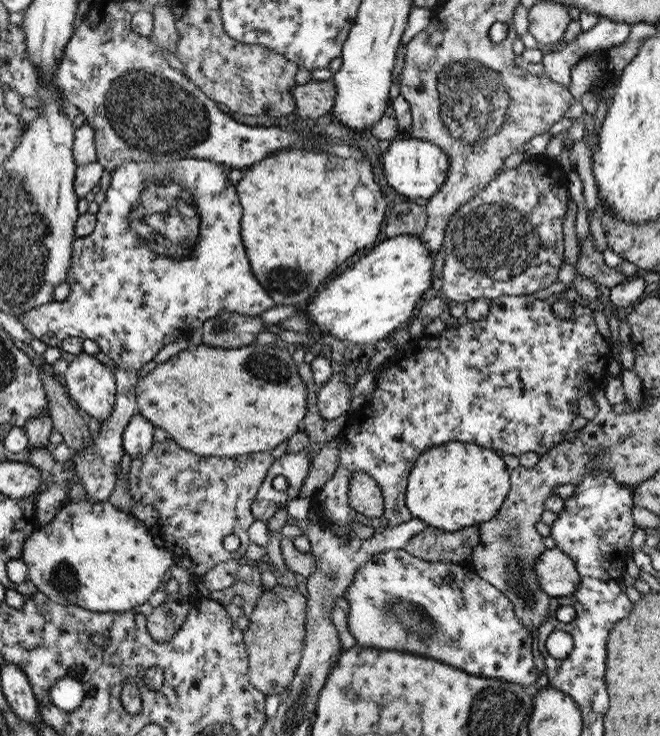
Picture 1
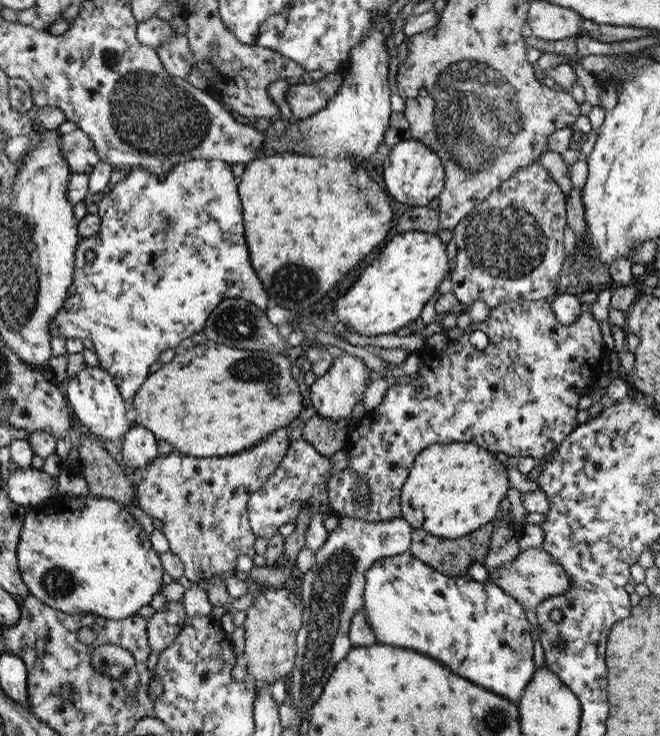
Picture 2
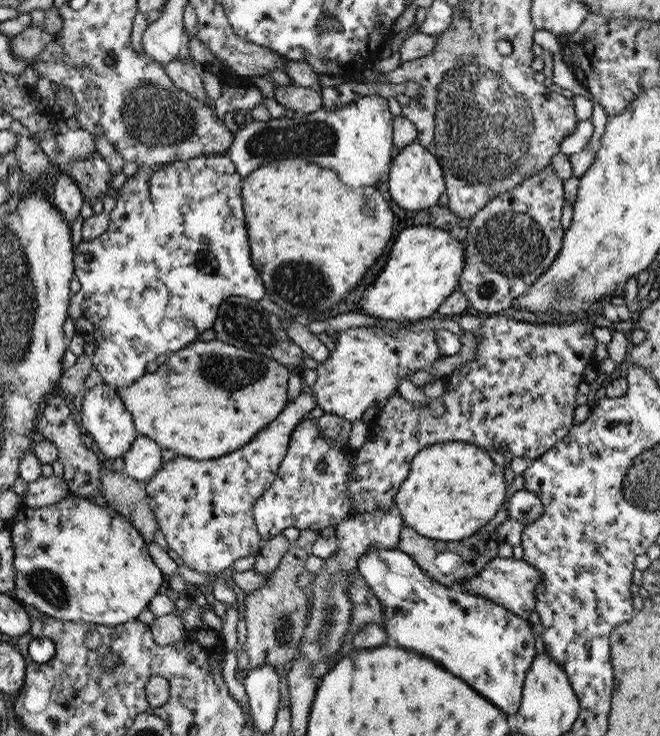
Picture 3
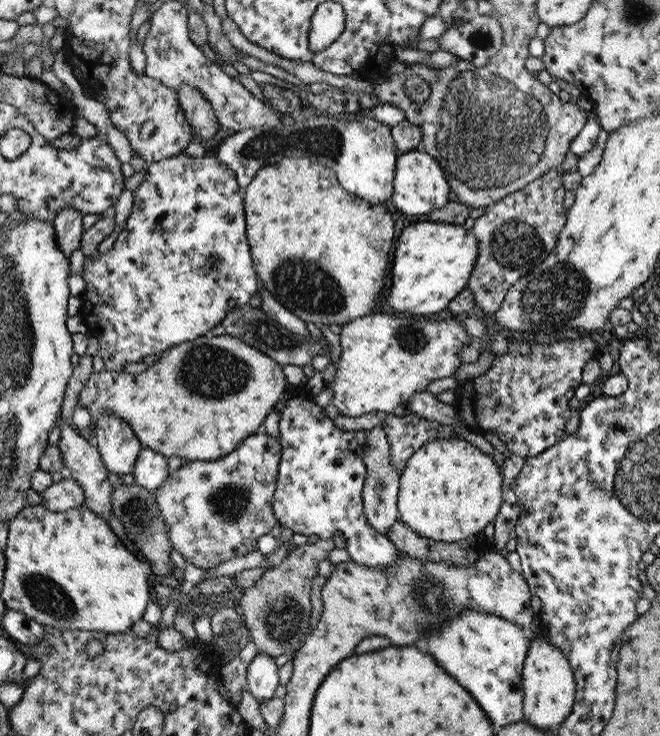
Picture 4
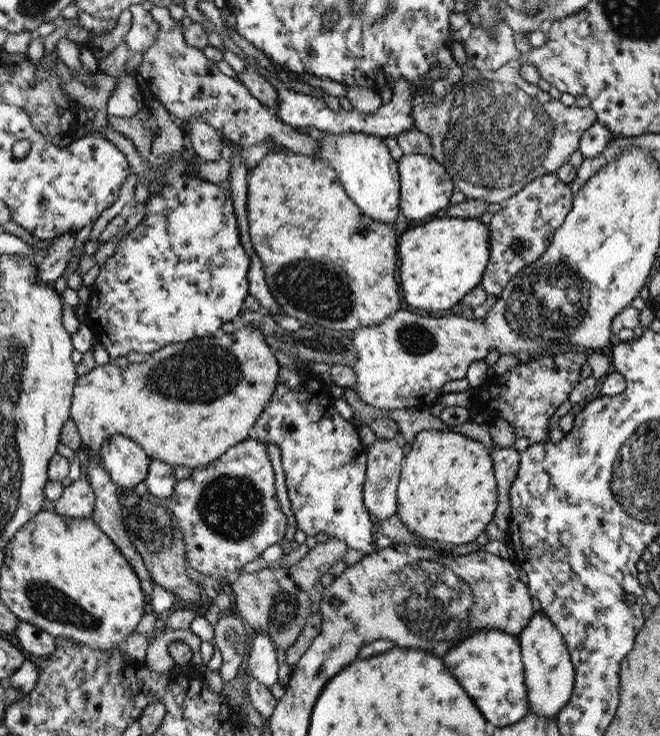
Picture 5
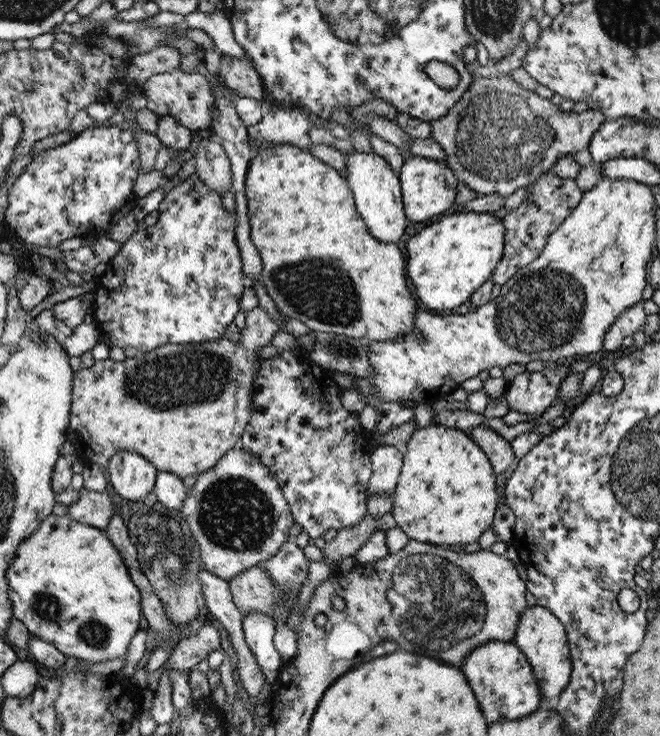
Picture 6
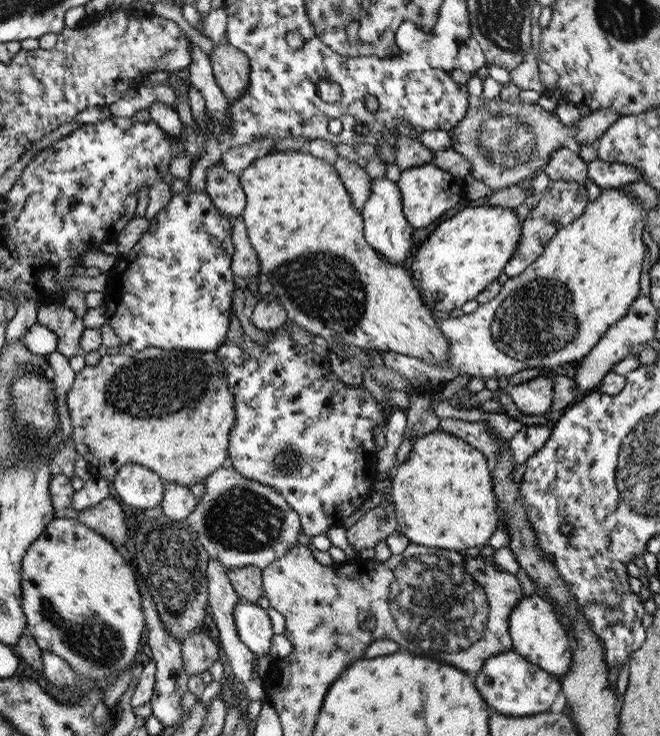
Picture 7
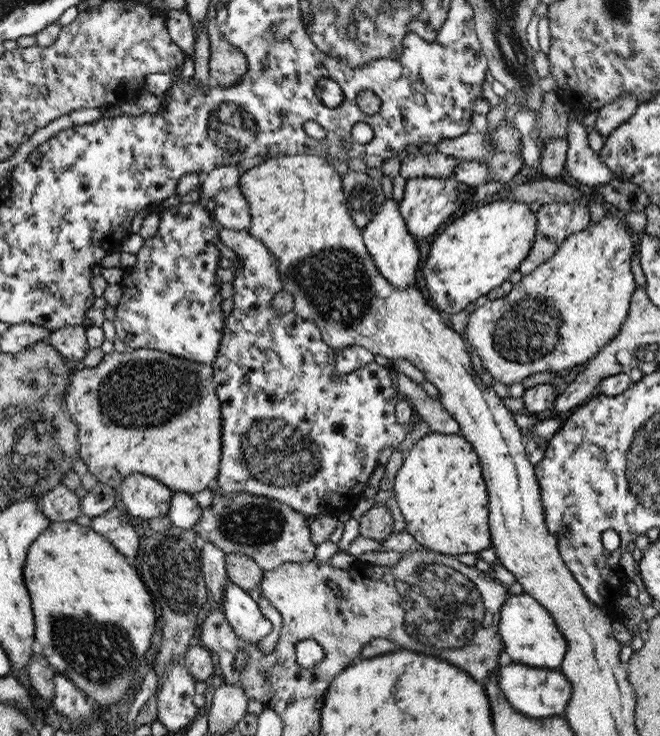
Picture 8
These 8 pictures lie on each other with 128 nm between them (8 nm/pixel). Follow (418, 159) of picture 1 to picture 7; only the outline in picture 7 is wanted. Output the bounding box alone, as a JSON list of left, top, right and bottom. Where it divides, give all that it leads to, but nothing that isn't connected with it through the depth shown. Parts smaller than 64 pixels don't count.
[397,164,465,229]

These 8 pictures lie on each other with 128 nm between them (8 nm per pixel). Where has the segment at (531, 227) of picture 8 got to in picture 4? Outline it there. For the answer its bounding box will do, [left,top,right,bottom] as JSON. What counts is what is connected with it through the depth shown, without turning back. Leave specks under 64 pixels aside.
[384,222,478,316]

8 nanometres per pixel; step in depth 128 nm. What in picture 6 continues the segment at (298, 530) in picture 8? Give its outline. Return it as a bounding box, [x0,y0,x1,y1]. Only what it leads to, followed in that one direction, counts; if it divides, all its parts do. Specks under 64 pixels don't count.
[179,445,294,581]

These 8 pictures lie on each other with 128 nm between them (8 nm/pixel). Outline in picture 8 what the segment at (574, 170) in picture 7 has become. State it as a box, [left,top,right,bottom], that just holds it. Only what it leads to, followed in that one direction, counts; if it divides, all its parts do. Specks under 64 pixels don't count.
[540,137,569,182]

